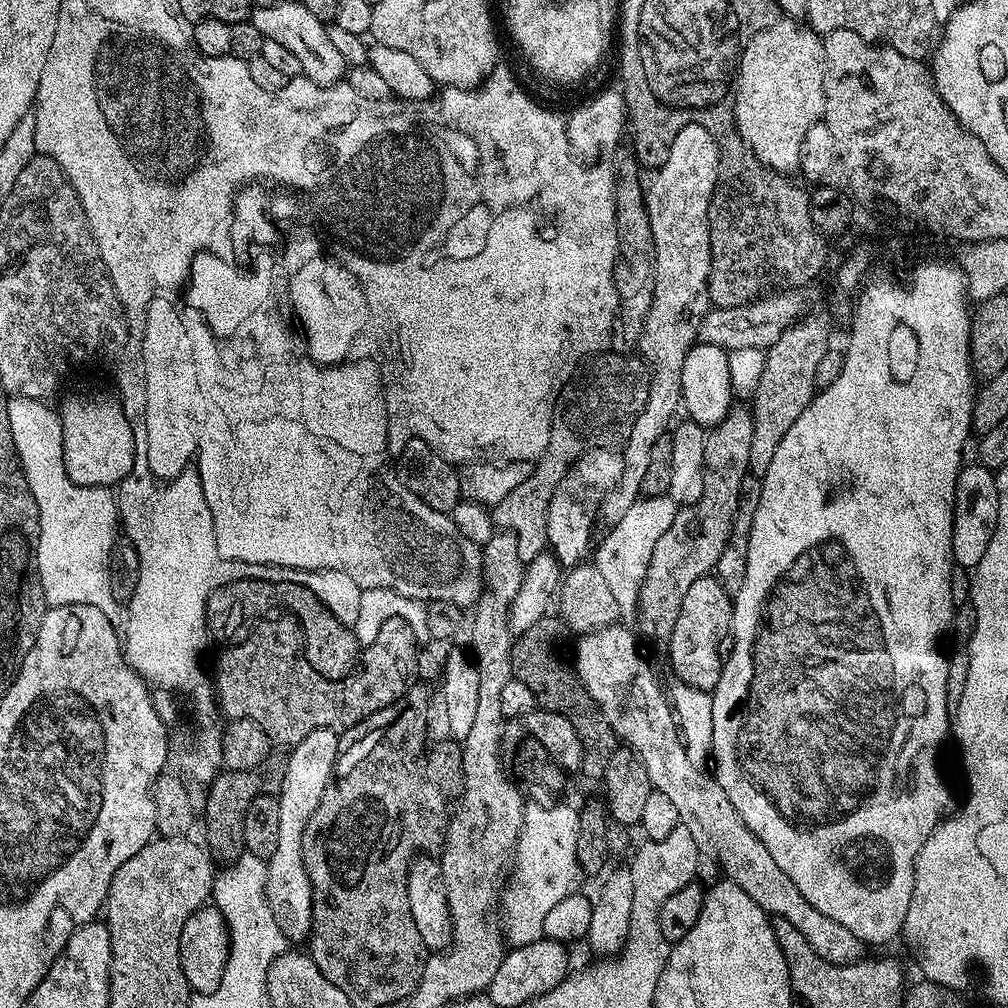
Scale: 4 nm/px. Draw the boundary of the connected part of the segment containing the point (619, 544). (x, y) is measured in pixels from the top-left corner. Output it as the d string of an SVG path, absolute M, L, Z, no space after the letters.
M667 493L656 496L640 497L621 521L611 525L602 542L597 543L594 566L612 591L614 602L618 603L619 619L625 625L633 625L636 619L638 594L649 568L650 556L658 539L666 534L676 517L677 504Z

